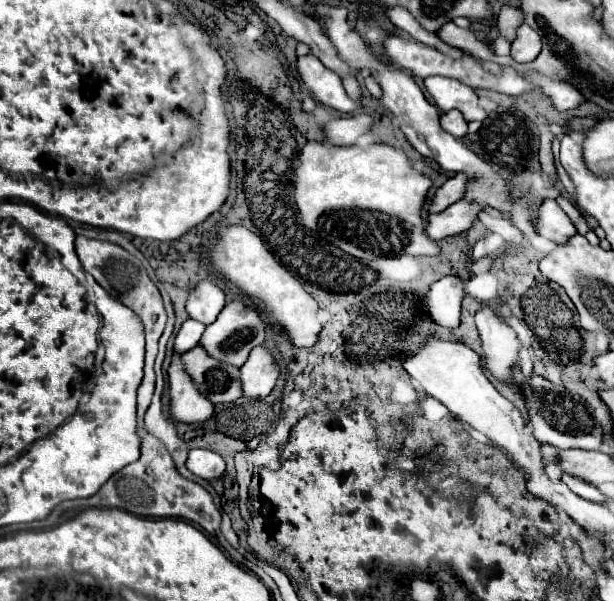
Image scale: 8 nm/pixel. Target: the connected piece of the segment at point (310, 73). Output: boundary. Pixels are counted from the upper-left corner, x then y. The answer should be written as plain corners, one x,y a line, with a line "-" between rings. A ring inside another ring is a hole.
304,55
298,59
298,71
302,75
302,81
306,83
306,87
310,89
312,97
322,103
328,105
336,111
342,113
350,113
354,111
356,103
348,97
342,79
338,75
334,75
334,71
330,71
328,67
324,67
320,63
320,59
316,59
316,55

